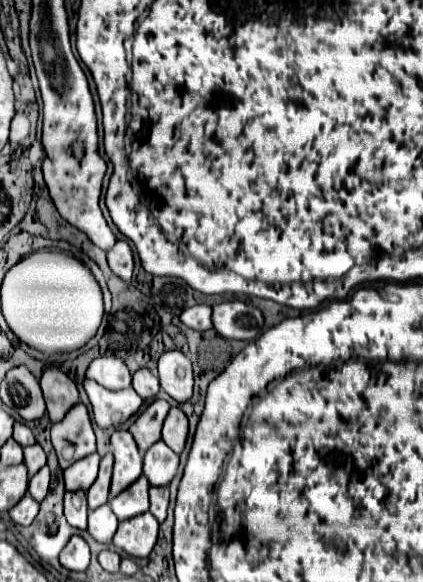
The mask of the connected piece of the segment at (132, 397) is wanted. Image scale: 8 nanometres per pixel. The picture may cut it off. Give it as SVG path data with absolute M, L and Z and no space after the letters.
M92 379L84 381L84 389L92 403L94 419L100 427L118 427L142 407L142 397L132 389L110 391Z

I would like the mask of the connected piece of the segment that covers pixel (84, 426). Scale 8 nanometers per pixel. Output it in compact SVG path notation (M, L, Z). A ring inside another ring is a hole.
M84 403L74 405L62 421L52 425L52 445L62 469L96 453L96 435Z

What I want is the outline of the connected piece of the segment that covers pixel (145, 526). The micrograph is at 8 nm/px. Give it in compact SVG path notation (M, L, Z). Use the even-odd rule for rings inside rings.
M142 513L118 525L114 545L132 557L148 557L158 539L158 521L152 513Z

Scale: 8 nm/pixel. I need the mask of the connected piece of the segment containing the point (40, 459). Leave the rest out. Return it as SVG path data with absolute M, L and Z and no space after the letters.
M38 443L24 447L24 463L28 467L28 475L34 475L40 467L46 465L46 453L42 451L42 447Z

